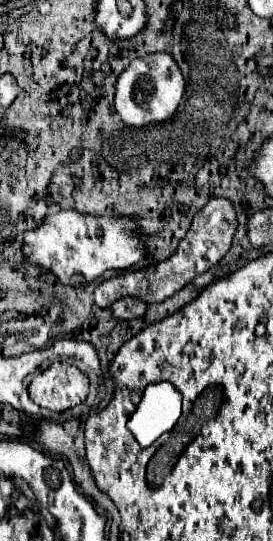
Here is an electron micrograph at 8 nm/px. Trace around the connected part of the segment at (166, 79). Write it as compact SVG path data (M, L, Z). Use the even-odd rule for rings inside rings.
M168 52L137 58L118 76L114 96L115 112L126 126L142 128L168 120L184 96L184 78Z

